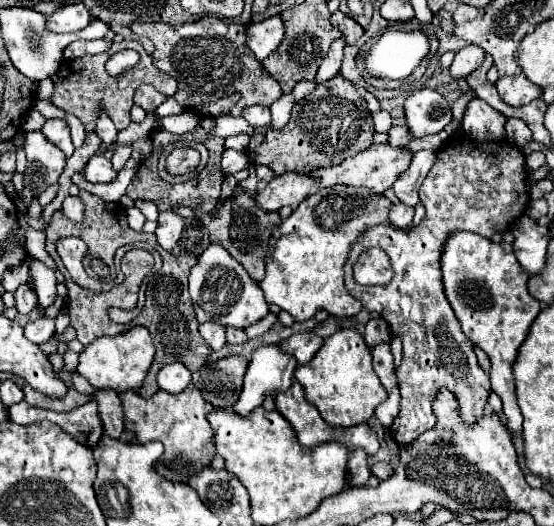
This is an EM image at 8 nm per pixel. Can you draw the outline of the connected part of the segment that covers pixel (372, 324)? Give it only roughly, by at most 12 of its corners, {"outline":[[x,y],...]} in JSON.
{"outline":[[383,318],[365,324],[363,338],[371,348],[391,340]]}

